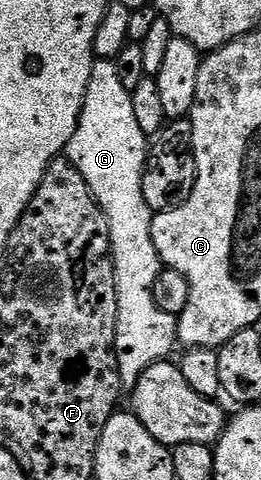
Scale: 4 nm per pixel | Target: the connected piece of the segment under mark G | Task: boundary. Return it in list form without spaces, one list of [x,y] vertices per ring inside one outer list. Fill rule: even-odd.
[[[95,59],[76,134],[72,134],[64,153],[65,159],[80,170],[94,201],[108,218],[118,299],[114,349],[118,373],[126,390],[133,390],[140,374],[144,374],[148,366],[167,359],[178,344],[178,317],[164,314],[160,306],[156,306],[156,298],[152,298],[152,286],[156,286],[156,278],[164,265],[156,254],[156,242],[152,242],[154,213],[148,202],[144,202],[142,172],[146,169],[148,138],[144,130],[140,130],[140,122],[136,122],[130,94],[120,83],[117,63]]]

